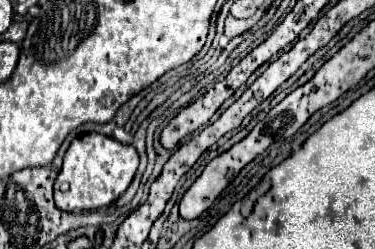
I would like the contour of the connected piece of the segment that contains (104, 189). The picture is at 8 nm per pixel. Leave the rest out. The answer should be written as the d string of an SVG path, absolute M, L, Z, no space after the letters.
M88 132L80 134L72 140L64 166L54 184L54 202L62 212L82 212L96 210L118 200L120 194L126 192L138 168L138 154L134 146L126 146L116 142L110 136Z

